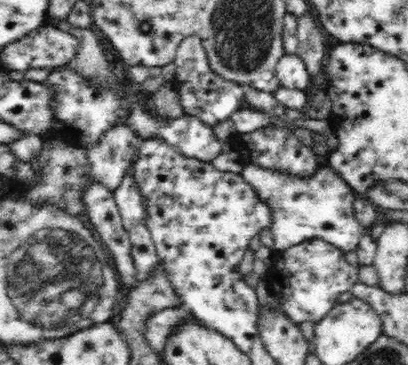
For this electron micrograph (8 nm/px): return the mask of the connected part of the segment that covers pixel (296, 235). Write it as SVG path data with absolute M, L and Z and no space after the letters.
M244 165L240 175L271 208L270 231L276 251L292 248L303 240L323 239L346 255L357 252L359 241L368 233L354 215L353 204L358 194L326 166L318 165L313 176L295 176L283 175L283 172L271 171L261 165Z

